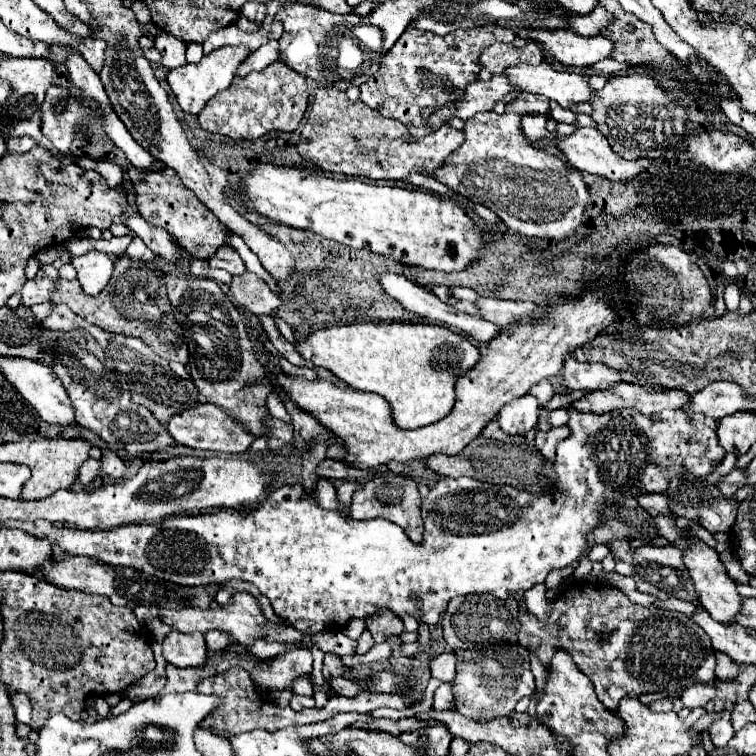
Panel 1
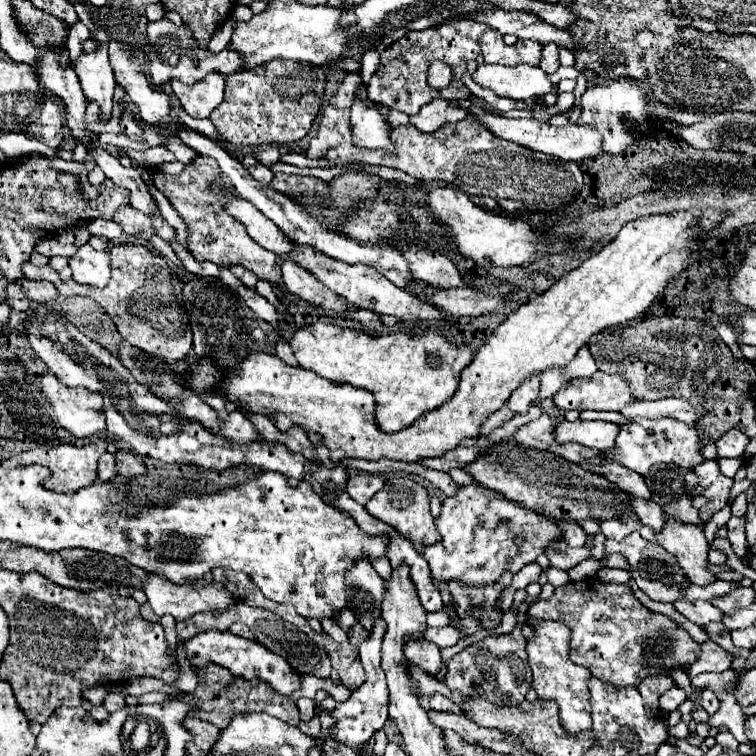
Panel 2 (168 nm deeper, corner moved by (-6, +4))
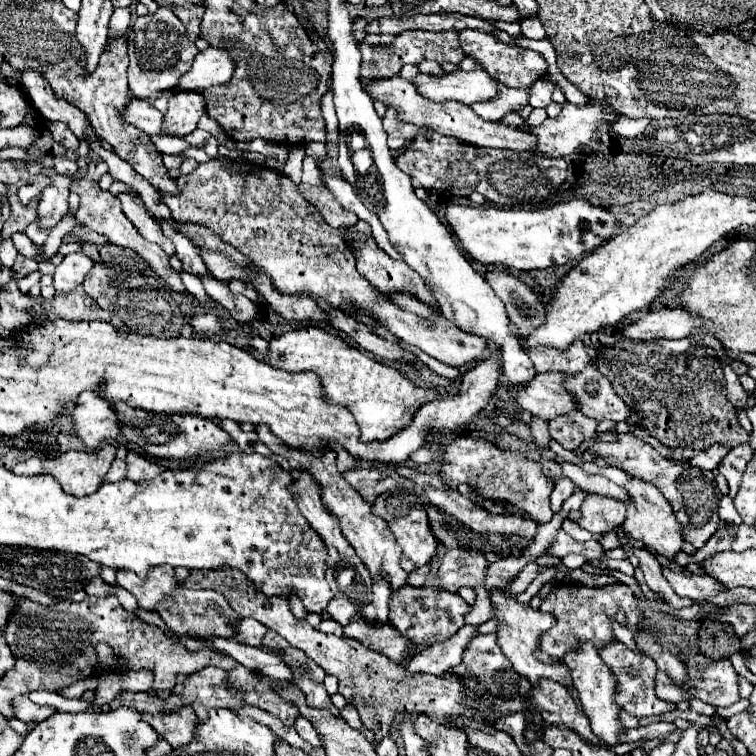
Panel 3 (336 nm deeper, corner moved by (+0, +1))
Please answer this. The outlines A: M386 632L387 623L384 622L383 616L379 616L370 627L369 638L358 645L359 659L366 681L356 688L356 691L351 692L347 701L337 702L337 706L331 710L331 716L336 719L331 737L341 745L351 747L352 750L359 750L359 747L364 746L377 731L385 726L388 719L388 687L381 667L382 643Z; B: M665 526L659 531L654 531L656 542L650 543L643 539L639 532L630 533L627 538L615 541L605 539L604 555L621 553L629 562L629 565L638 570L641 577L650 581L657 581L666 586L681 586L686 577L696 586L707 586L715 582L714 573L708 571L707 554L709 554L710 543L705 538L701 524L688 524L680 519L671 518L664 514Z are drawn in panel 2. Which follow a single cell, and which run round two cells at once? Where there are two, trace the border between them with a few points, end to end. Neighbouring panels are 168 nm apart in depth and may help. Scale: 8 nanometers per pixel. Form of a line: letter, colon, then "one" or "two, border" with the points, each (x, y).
A: one
B: two, border (656, 541), (675, 557), (678, 566), (686, 576)

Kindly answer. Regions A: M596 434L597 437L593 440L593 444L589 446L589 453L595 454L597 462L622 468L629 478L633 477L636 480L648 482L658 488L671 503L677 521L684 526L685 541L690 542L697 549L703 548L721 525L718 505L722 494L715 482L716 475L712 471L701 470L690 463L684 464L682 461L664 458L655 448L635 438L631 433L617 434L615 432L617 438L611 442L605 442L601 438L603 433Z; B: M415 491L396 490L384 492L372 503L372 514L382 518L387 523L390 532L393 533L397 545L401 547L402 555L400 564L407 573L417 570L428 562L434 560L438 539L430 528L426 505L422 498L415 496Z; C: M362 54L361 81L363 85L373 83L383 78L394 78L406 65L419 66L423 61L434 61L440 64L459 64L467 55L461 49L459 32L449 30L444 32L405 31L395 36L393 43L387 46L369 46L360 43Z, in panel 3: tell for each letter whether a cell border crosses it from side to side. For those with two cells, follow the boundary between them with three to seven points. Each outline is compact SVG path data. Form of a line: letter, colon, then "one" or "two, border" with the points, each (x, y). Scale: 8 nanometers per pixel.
A: one
B: one
C: one

